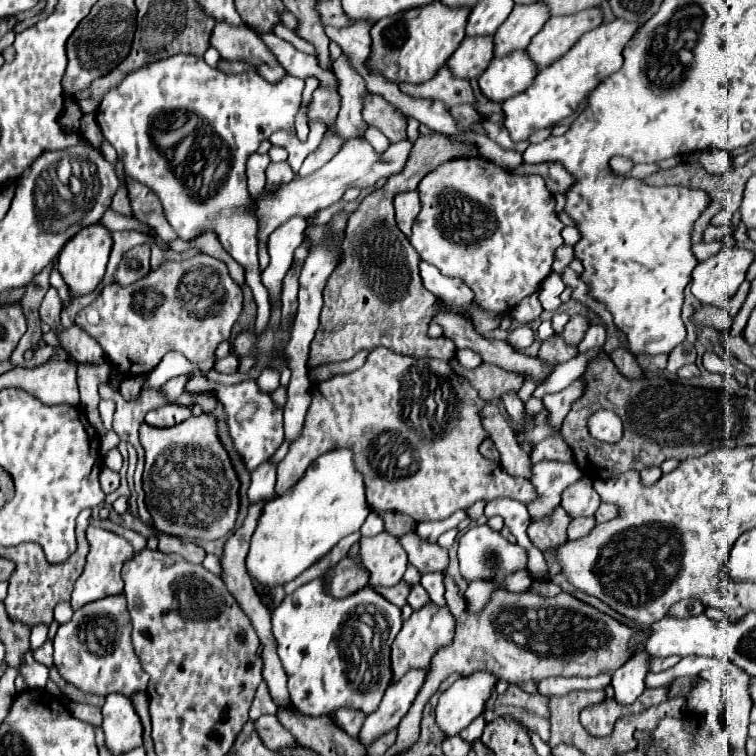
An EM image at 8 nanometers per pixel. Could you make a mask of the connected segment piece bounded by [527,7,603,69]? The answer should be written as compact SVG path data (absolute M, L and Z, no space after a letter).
M597 7L585 9L577 15L549 17L543 29L529 43L527 55L537 65L537 69L543 69L557 61L561 55L565 55L583 33L599 27L601 21L603 17Z

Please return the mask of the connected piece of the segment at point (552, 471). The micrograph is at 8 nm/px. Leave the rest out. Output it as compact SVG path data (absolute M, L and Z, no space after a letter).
M541 461L533 465L533 479L531 483L535 485L537 493L541 495L537 501L533 501L527 509L531 519L537 519L539 515L549 515L559 501L561 501L561 491L569 485L573 485L577 479L581 479L581 469L569 461L569 463L557 463L557 461Z

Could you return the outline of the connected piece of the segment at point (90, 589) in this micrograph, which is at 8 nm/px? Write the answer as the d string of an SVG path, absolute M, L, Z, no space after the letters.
M89 525L87 527L87 541L89 541L89 553L87 553L87 561L83 567L83 575L75 581L75 589L71 595L71 607L77 611L81 605L97 601L105 595L117 595L123 591L123 579L121 579L121 567L127 559L131 559L133 555L133 547L119 537L113 531L107 529L99 529Z

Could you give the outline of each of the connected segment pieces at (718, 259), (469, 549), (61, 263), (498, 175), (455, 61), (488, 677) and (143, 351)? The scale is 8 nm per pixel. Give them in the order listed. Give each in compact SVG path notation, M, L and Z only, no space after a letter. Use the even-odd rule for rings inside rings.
M723 247L719 253L701 261L691 279L693 295L707 305L721 305L743 283L753 261L753 253L743 247Z
M475 525L459 539L459 565L461 575L467 583L483 579L493 581L497 583L497 587L505 589L505 585L501 583L509 573L527 569L527 551L517 543L509 543L499 531L493 531L489 525Z
M97 223L97 225L89 225L85 229L81 229L63 247L63 251L59 253L57 269L59 269L59 273L63 275L63 281L69 287L69 295L73 295L73 297L89 295L89 293L93 293L99 287L99 283L103 281L103 275L105 275L105 267L107 267L107 261L109 261L111 245L113 245L113 241L111 241L109 229L105 225L101 225L101 223Z
M465 157L465 159L451 159L449 163L441 163L441 167L437 167L437 171L431 171L429 175L425 175L425 179L421 179L417 191L421 197L421 213L417 215L417 219L413 223L413 235L409 239L411 245L415 247L415 251L419 253L419 257L423 261L435 265L445 277L457 277L463 283L467 283L467 287L471 287L475 291L477 307L485 307L485 311L497 311L497 315L511 313L511 309L523 297L535 293L539 289L539 285L543 283L543 279L549 277L551 265L553 265L553 251L563 243L563 237L561 237L563 223L555 215L555 199L547 191L541 175L519 175L519 173L511 173L511 171L497 167L493 161L489 161L485 157Z
M465 37L449 57L447 67L457 79L477 79L493 59L493 37Z
M477 671L473 675L459 677L447 691L441 693L435 707L435 721L445 737L459 735L483 711L495 681L495 675Z
M201 253L187 261L167 261L133 285L105 285L97 299L79 311L75 325L97 339L113 367L137 377L153 371L167 351L183 353L193 365L211 359L217 345L231 337L231 327L241 313L241 301L241 287L229 275L227 265ZM197 303L209 307L209 315L197 317Z

